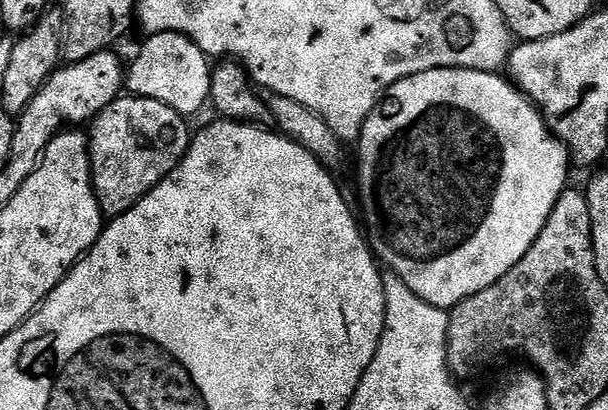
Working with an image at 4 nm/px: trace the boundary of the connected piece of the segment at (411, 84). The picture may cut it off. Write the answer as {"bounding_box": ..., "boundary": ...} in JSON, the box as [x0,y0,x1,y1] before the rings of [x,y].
{"bounding_box":[357,67,569,309],"boundary":[[[438,67],[429,69],[425,73],[417,73],[413,77],[405,77],[397,81],[385,92],[376,103],[369,117],[363,122],[359,130],[357,148],[359,147],[359,199],[363,202],[361,219],[365,224],[365,238],[378,262],[390,274],[396,275],[417,297],[421,297],[429,305],[450,309],[461,301],[473,297],[473,293],[481,293],[489,289],[537,241],[553,205],[568,190],[567,167],[569,156],[566,147],[547,130],[542,115],[539,114],[534,103],[502,74],[494,71],[470,71],[460,67]]]}

